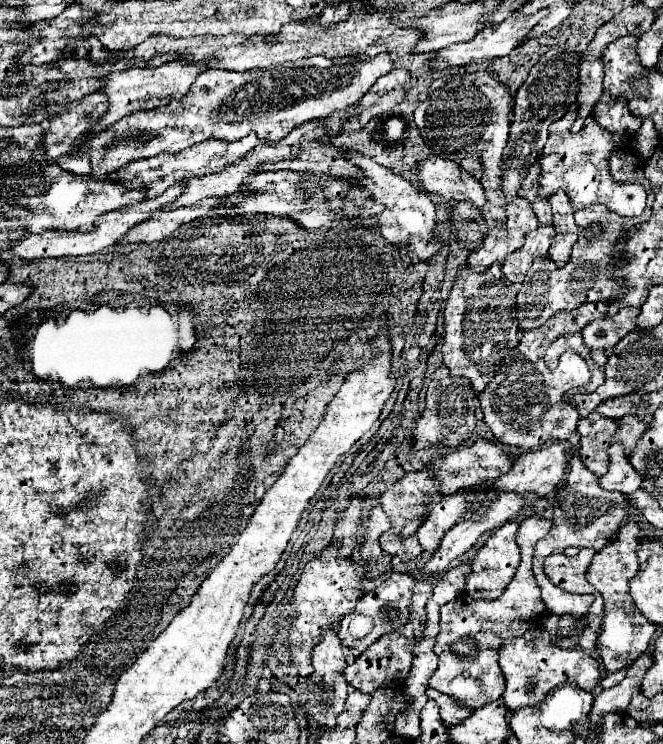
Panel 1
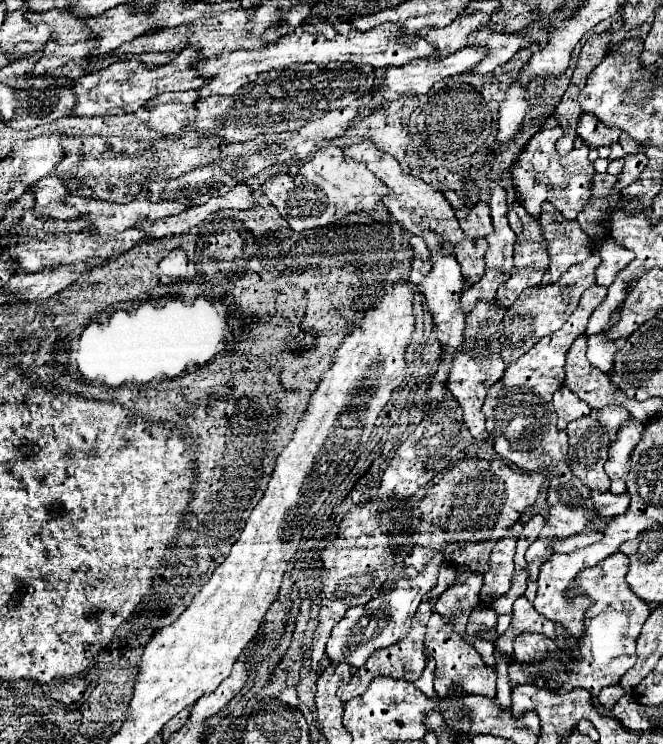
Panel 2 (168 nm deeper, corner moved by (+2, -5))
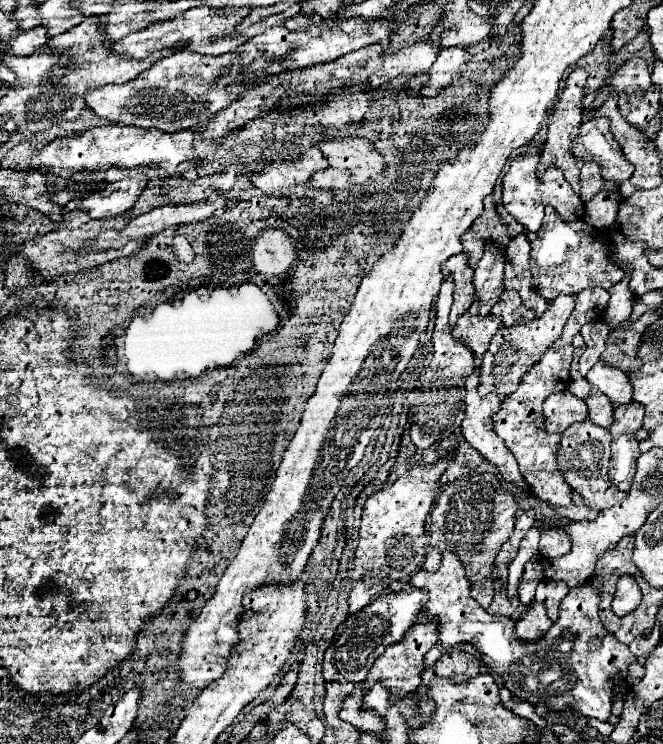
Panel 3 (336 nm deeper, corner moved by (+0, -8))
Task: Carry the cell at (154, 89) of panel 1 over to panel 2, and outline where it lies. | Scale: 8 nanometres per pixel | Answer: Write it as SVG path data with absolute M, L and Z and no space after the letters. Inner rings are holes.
M378 25L370 31L352 31L348 35L336 35L334 39L326 39L324 35L316 35L316 33L304 33L304 31L294 31L290 35L280 37L278 41L256 49L256 51L232 51L232 53L222 53L220 57L214 59L206 59L200 61L196 65L196 71L204 77L210 79L208 85L204 85L200 89L200 97L210 97L210 95L234 95L242 85L254 83L258 79L260 73L266 71L282 71L300 63L316 63L316 65L326 65L330 61L350 61L356 65L370 65L374 69L378 67L390 67L390 65L404 65L410 63L414 59L426 59L428 55L432 55L432 47L426 45L424 41L416 43L414 47L402 45L396 39L400 39L398 27L396 25Z

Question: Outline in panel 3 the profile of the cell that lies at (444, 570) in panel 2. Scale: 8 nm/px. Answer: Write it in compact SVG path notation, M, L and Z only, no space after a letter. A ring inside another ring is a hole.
M444 552L442 564L438 572L416 572L414 578L410 580L412 586L416 588L426 588L428 590L428 602L424 606L424 614L434 618L440 624L440 634L438 640L444 648L452 648L456 644L472 644L476 650L482 654L484 664L496 672L502 680L504 686L520 696L522 700L530 704L546 704L550 712L558 712L558 708L566 708L566 704L574 704L574 710L580 712L582 716L592 716L602 722L608 722L610 718L610 708L612 708L612 698L614 698L614 688L626 678L626 672L631 664L637 662L637 657L630 652L628 644L622 644L608 628L604 628L600 616L598 616L598 604L600 604L600 592L592 584L582 584L578 588L572 588L560 602L560 618L556 624L550 628L548 636L542 638L538 644L522 644L514 636L514 620L506 616L490 616L472 596L470 596L470 582L464 574L462 562L452 554Z

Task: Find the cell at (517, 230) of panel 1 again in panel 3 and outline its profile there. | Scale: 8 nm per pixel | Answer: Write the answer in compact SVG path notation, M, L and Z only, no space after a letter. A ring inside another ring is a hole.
M480 302L472 304L468 312L464 312L456 326L454 326L454 334L458 340L466 342L470 346L470 350L474 352L474 356L484 356L488 342L492 340L492 336L496 334L496 330L502 326L502 318L494 316L494 314L480 314Z

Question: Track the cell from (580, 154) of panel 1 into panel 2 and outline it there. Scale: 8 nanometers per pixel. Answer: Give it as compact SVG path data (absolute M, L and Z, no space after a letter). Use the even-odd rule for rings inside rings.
M558 125L552 129L542 129L526 143L520 157L510 165L510 177L514 189L518 191L518 203L524 205L528 215L538 217L540 205L550 201L566 219L576 219L576 215L590 199L592 175L596 173L594 165L588 161L590 149L582 143L580 147L574 147L566 157L560 157L554 143L558 137L562 137L562 133L564 131Z

